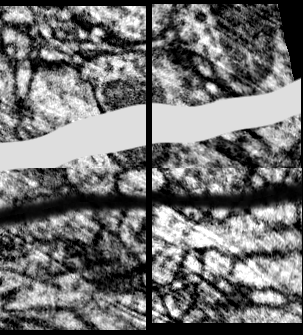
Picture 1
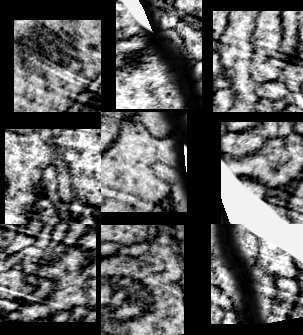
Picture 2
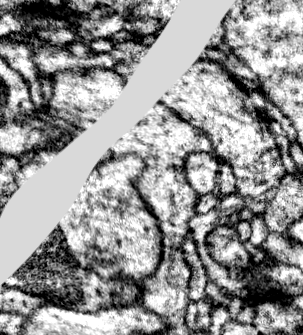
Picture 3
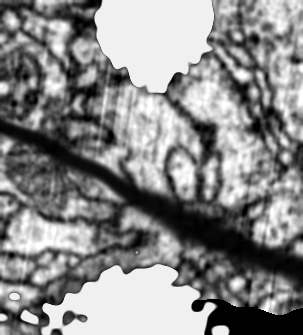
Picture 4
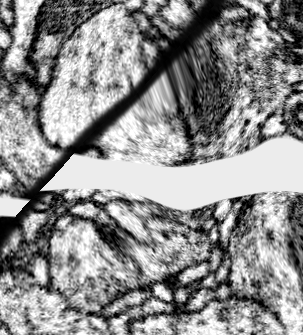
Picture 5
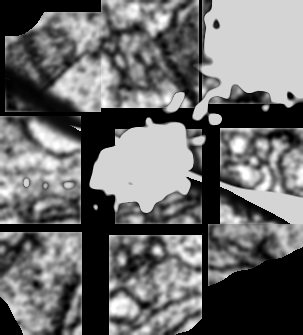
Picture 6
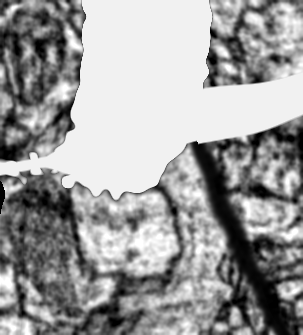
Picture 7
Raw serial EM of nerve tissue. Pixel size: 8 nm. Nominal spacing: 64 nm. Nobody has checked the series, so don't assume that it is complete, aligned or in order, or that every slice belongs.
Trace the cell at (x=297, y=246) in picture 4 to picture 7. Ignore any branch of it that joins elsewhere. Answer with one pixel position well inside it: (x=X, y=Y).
(x=289, y=289)

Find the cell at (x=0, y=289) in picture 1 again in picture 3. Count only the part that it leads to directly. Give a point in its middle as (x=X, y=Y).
(x=16, y=301)

